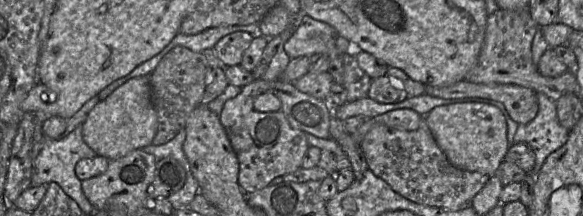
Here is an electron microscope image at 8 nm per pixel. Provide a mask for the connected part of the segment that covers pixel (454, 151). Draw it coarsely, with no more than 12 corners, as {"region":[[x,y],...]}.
{"region":[[484,103],[424,118],[451,165],[489,177],[509,149],[507,123]]}

